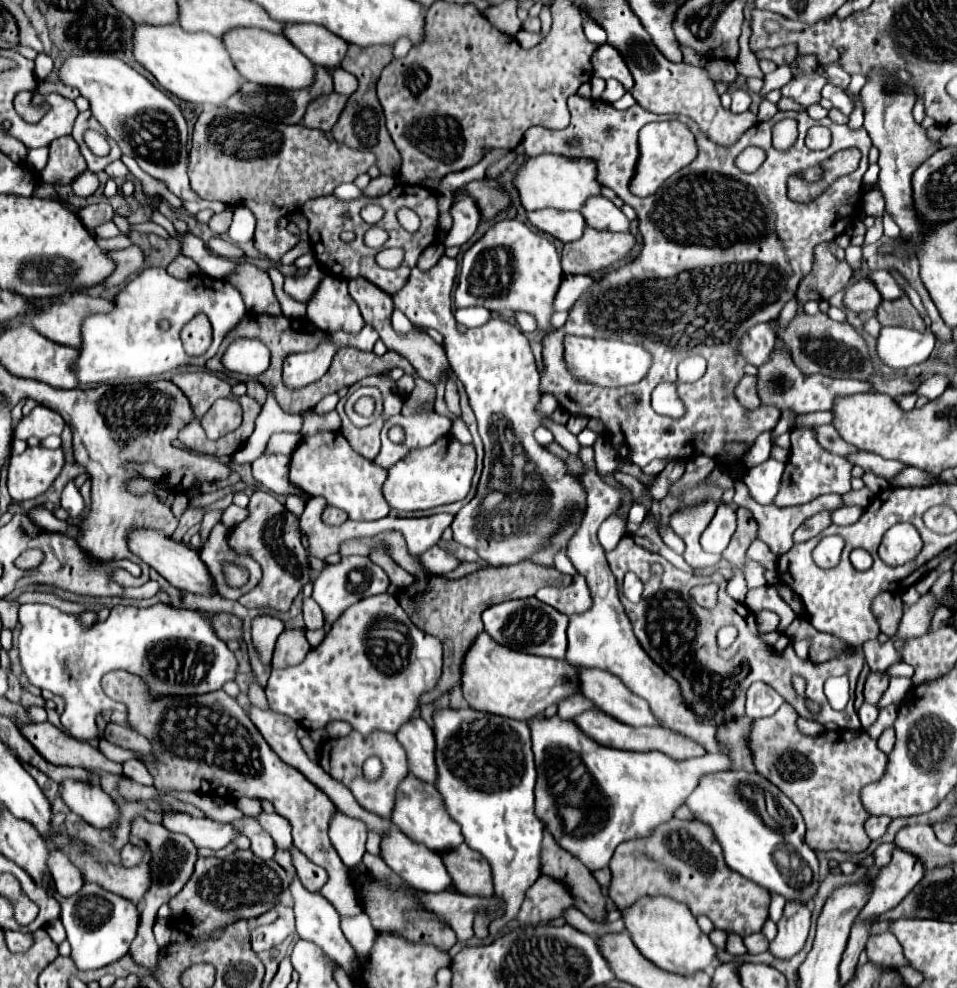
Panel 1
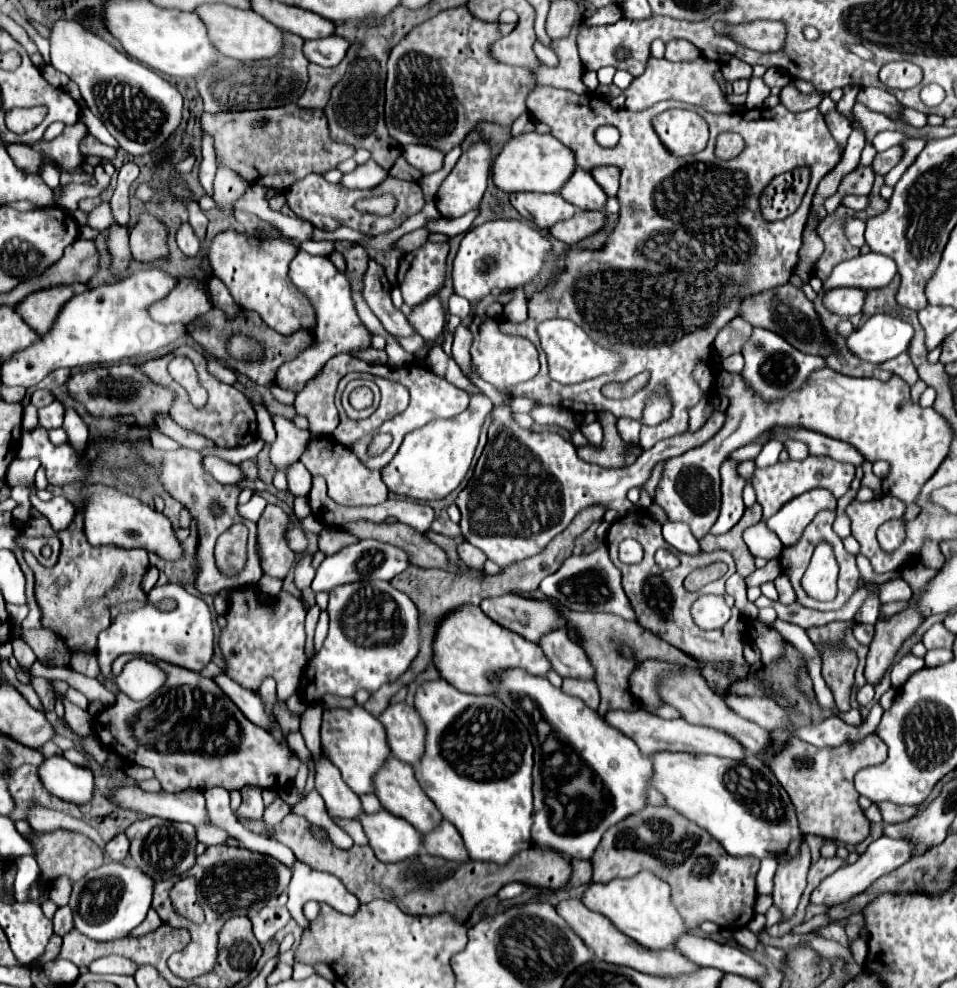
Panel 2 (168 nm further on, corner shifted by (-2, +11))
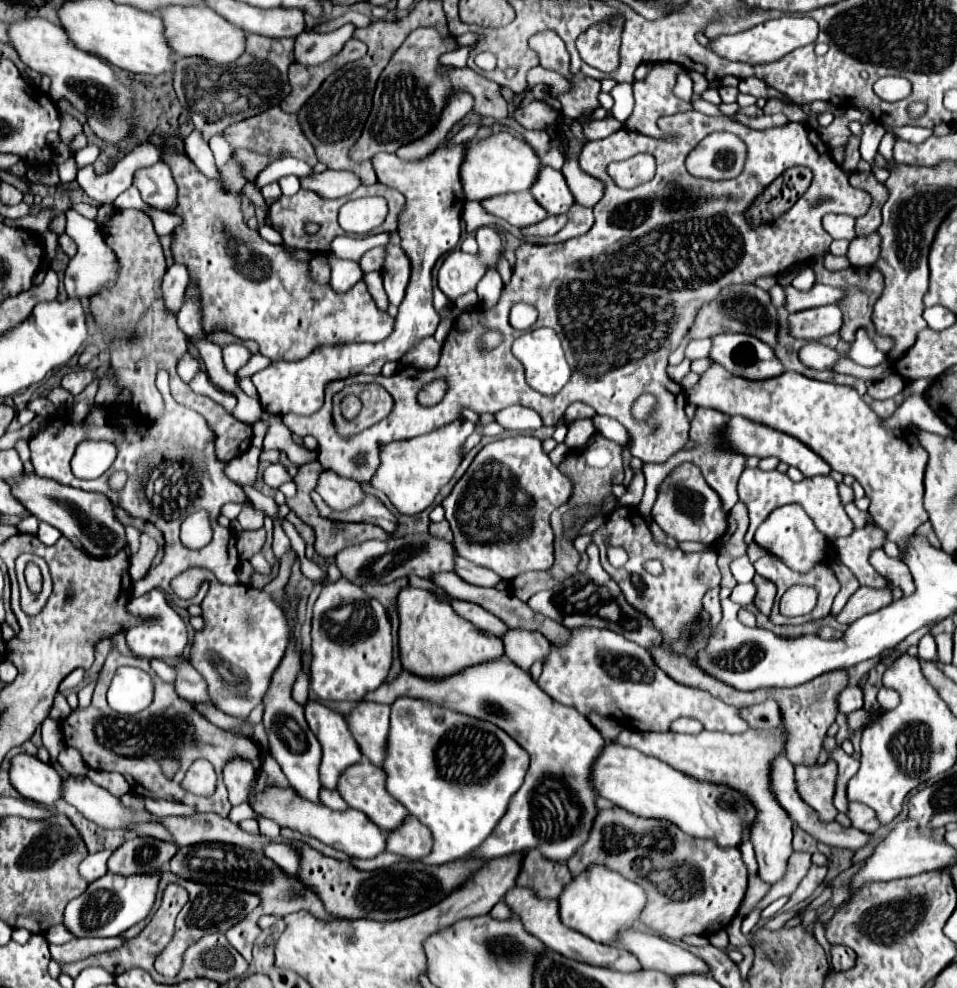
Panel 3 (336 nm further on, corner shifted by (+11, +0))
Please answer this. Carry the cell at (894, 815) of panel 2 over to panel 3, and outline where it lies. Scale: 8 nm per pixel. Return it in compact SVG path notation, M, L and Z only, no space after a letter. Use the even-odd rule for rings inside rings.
M849 802L847 816L851 820L851 826L855 826L857 830L863 830L865 834L871 834L879 828L875 812L869 806L861 804L861 802Z

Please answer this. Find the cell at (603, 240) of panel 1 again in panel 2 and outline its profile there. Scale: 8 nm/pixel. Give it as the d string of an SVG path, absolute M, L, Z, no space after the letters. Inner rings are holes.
M578 211L572 219L556 223L550 233L552 237L564 241L566 245L576 245L578 241L598 233L606 225L606 215L602 211Z

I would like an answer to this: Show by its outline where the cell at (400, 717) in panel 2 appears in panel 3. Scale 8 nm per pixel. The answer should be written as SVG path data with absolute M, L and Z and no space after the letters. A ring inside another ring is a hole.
M361 700L345 716L345 720L363 756L371 764L381 766L385 758L385 742L389 734L389 706Z

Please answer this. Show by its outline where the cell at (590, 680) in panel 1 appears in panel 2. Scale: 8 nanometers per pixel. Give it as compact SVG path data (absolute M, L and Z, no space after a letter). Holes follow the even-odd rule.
M566 629L548 633L542 639L540 647L544 649L546 657L550 659L552 667L558 675L594 681L594 671L596 669L592 667L588 655L582 651L582 647L568 639Z

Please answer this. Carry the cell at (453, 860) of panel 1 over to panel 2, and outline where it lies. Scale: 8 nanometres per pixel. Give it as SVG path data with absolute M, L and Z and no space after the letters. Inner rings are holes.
M442 821L442 825L436 827L430 835L424 835L424 851L456 863L470 861L458 829L448 821Z

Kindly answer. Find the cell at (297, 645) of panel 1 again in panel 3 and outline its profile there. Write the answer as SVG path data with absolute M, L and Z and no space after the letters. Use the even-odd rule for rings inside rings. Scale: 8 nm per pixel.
M217 580L211 582L209 592L207 592L205 600L201 602L201 610L203 610L201 618L203 618L205 626L199 632L195 632L189 662L205 678L211 702L229 716L245 718L265 696L269 680L271 680L273 672L277 670L281 658L285 656L285 650L289 644L289 634L287 634L289 628L287 628L287 620L283 618L283 610L263 590L245 586L245 584L227 586Z

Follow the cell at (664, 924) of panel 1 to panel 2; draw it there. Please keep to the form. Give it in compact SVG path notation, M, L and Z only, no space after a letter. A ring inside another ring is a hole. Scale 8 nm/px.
M642 871L630 879L612 879L610 883L592 883L586 889L582 903L588 909L608 917L622 933L626 933L628 937L632 937L634 941L638 941L640 945L648 949L656 949L656 951L674 949L676 939L680 939L680 935L690 933L684 919L680 919L676 907L672 907L668 883L664 883L662 879L658 879L656 875L648 871Z

